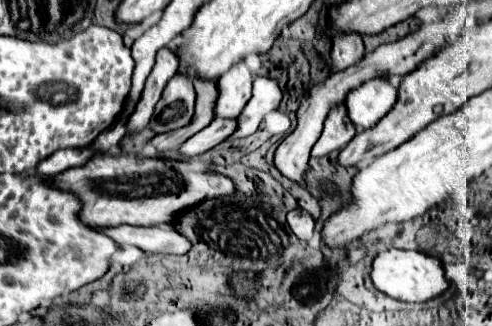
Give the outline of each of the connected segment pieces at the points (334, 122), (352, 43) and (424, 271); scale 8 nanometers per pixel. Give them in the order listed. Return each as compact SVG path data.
M335 104L327 114L321 138L313 146L311 156L319 158L319 156L325 156L333 150L345 148L353 140L353 136L355 136L355 126L347 116L345 104Z
M337 32L333 36L333 50L331 50L333 72L357 64L357 60L361 60L363 54L365 54L363 42L357 32Z
M385 250L379 252L373 260L371 280L377 290L385 292L391 298L403 300L403 302L425 302L435 296L439 296L443 290L447 290L449 282L443 276L441 260L435 256L429 256L425 252L417 250Z

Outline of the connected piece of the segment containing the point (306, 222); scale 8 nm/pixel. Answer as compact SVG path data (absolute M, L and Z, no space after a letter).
M291 210L287 214L287 224L289 228L293 230L293 234L299 238L299 240L309 240L313 236L313 230L315 230L315 220L313 216L307 212L307 210Z

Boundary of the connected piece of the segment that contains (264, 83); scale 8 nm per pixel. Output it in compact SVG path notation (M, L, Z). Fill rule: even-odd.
M257 76L253 80L253 96L247 102L247 106L243 108L243 112L239 116L241 124L239 124L237 132L231 136L231 140L253 134L259 128L263 116L279 106L281 96L283 94L281 94L281 88L279 88L277 80L265 78L265 76Z

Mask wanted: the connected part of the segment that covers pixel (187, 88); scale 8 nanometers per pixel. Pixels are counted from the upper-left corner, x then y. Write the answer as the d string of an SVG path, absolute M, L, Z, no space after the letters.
M175 74L165 90L161 100L155 106L155 114L149 122L149 128L157 134L177 130L191 122L195 108L195 88L189 76Z

